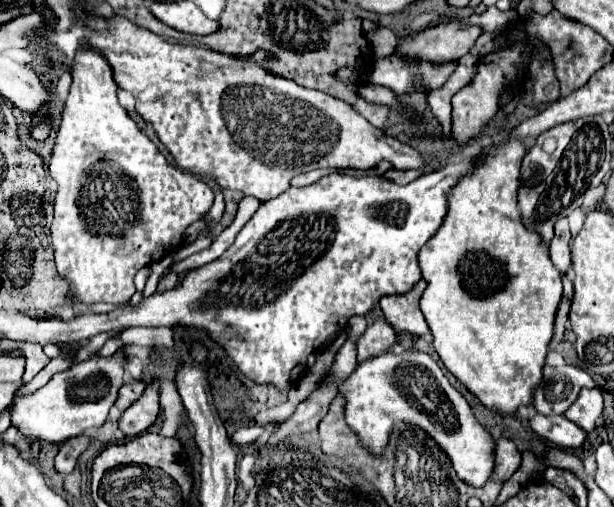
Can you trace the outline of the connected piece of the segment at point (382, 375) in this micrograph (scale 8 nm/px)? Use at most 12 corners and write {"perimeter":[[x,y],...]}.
{"perimeter":[[422,350],[366,358],[338,394],[380,458],[398,424],[424,430],[482,488],[496,440]]}

